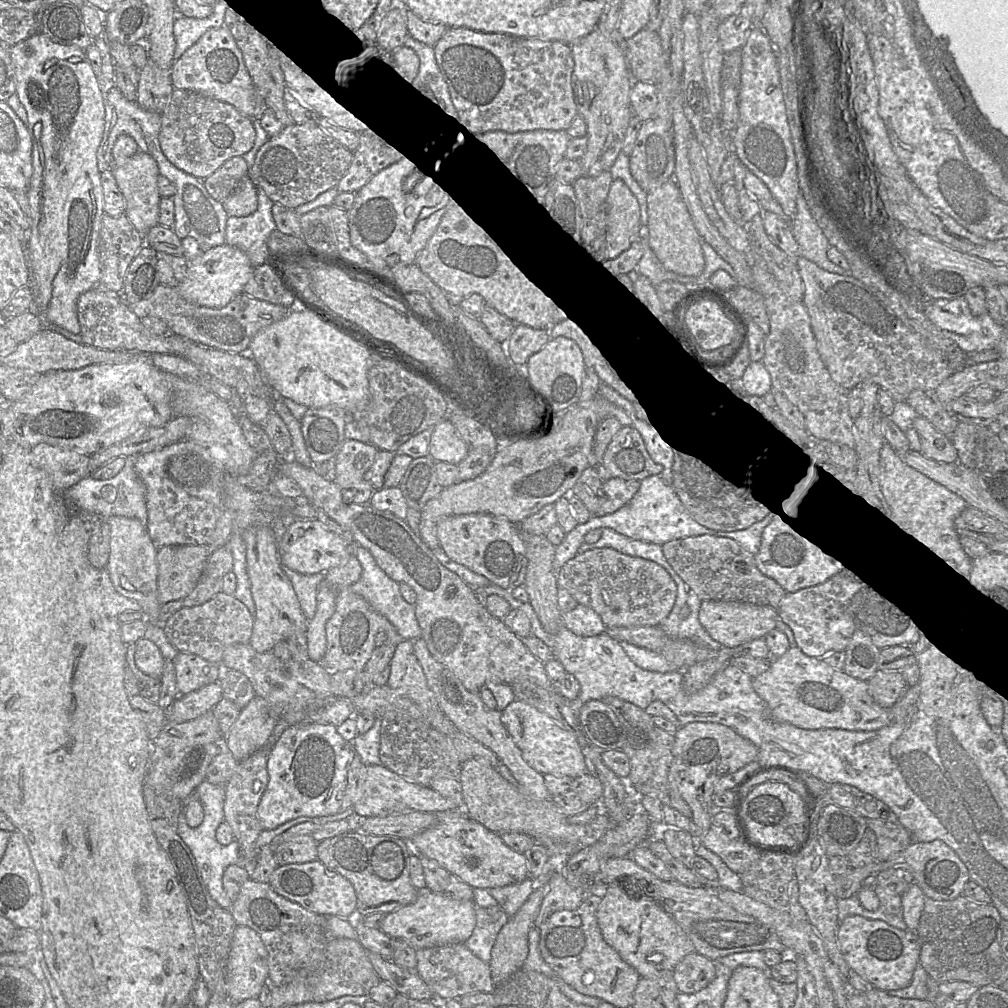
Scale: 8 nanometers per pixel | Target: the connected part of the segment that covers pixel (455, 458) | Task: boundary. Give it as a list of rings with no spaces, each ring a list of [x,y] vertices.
[[[445,418],[434,426],[429,443],[429,456],[435,462],[458,465],[467,453],[467,444],[448,419]]]

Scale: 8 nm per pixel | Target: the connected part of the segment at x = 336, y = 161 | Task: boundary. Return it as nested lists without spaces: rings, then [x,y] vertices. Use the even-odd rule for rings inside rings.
[[[315,122],[284,126],[279,134],[269,139],[258,150],[248,176],[266,195],[288,209],[314,200],[321,193],[335,188],[345,175],[352,160],[352,152],[325,133]]]

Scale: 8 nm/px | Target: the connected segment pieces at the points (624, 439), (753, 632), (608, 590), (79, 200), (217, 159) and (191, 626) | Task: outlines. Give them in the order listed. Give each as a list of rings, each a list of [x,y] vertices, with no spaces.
[[[624,426],[609,443],[603,456],[602,470],[608,477],[642,481],[661,473],[663,467],[653,461],[640,431]]]
[[[703,600],[699,611],[699,621],[710,636],[729,648],[765,637],[776,628],[778,618],[778,608],[734,600]]]
[[[609,547],[578,553],[556,572],[556,578],[558,588],[568,591],[579,604],[593,609],[601,617],[606,629],[657,626],[670,614],[677,598],[677,585],[661,565]]]
[[[38,31],[27,40],[9,47],[16,75],[16,94],[26,110],[32,139],[33,173],[26,196],[31,207],[28,218],[26,262],[33,303],[27,311],[73,334],[80,333],[77,317],[79,296],[101,283],[99,236],[104,215],[103,188],[97,151],[105,128],[105,95],[85,51],[74,45],[52,41]]]
[[[174,88],[162,113],[159,141],[163,154],[174,166],[203,180],[230,158],[251,150],[255,136],[252,118],[242,115],[231,104]]]
[[[223,591],[201,605],[180,608],[163,624],[166,637],[178,652],[195,654],[216,664],[221,664],[228,646],[249,643],[252,627],[253,615],[247,607],[234,595]]]

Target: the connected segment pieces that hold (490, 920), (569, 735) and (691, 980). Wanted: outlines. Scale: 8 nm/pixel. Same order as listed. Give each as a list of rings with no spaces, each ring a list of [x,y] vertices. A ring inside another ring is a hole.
[[[499,905],[476,907],[475,913],[475,928],[464,944],[475,956],[489,964],[496,937],[510,917]]]
[[[516,699],[501,711],[501,721],[520,748],[524,759],[537,772],[573,779],[587,772],[585,756],[575,733],[563,728],[534,706]]]
[[[697,952],[686,955],[673,971],[679,992],[685,994],[701,991],[716,976],[714,961]]]

